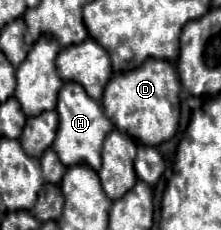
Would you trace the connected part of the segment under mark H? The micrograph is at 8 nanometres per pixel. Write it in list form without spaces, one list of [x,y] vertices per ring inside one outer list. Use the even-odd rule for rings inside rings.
[[[67,81],[61,91],[59,91],[59,101],[57,101],[57,113],[59,113],[59,129],[57,137],[53,141],[53,149],[57,151],[59,159],[71,167],[71,165],[87,165],[91,169],[101,167],[101,143],[105,135],[113,129],[113,123],[105,119],[105,113],[101,111],[101,105],[85,93],[85,89],[79,83]]]

